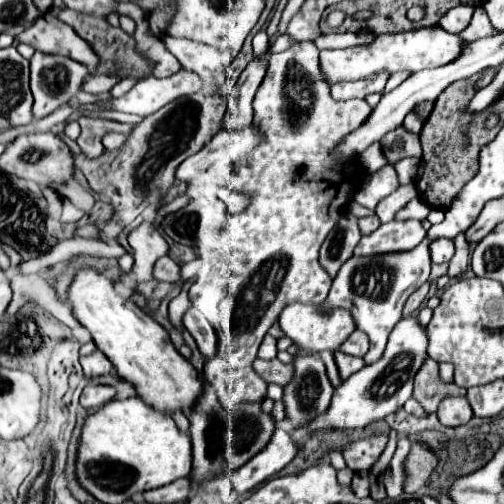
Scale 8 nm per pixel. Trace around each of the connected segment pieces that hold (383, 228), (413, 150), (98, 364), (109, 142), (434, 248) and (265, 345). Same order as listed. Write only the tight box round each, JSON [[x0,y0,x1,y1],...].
[[355,220,425,254],[381,128,421,164],[81,350,113,378],[103,132,125,150],[431,238,455,264],[259,334,277,358]]

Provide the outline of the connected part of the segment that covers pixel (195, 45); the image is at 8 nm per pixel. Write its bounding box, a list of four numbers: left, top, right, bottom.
[163,36,229,78]

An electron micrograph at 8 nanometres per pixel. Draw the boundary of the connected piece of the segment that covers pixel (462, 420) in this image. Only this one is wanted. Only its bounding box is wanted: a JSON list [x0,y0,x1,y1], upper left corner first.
[437,398,473,426]

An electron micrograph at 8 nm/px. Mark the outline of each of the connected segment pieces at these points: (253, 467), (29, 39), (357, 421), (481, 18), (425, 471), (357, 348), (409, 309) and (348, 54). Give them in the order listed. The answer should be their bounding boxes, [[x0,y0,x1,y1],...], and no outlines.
[[231,428,297,494],[17,12,97,68],[297,318,427,436],[458,6,500,42],[405,444,435,492],[341,330,369,356],[403,282,429,316],[319,26,463,84]]

